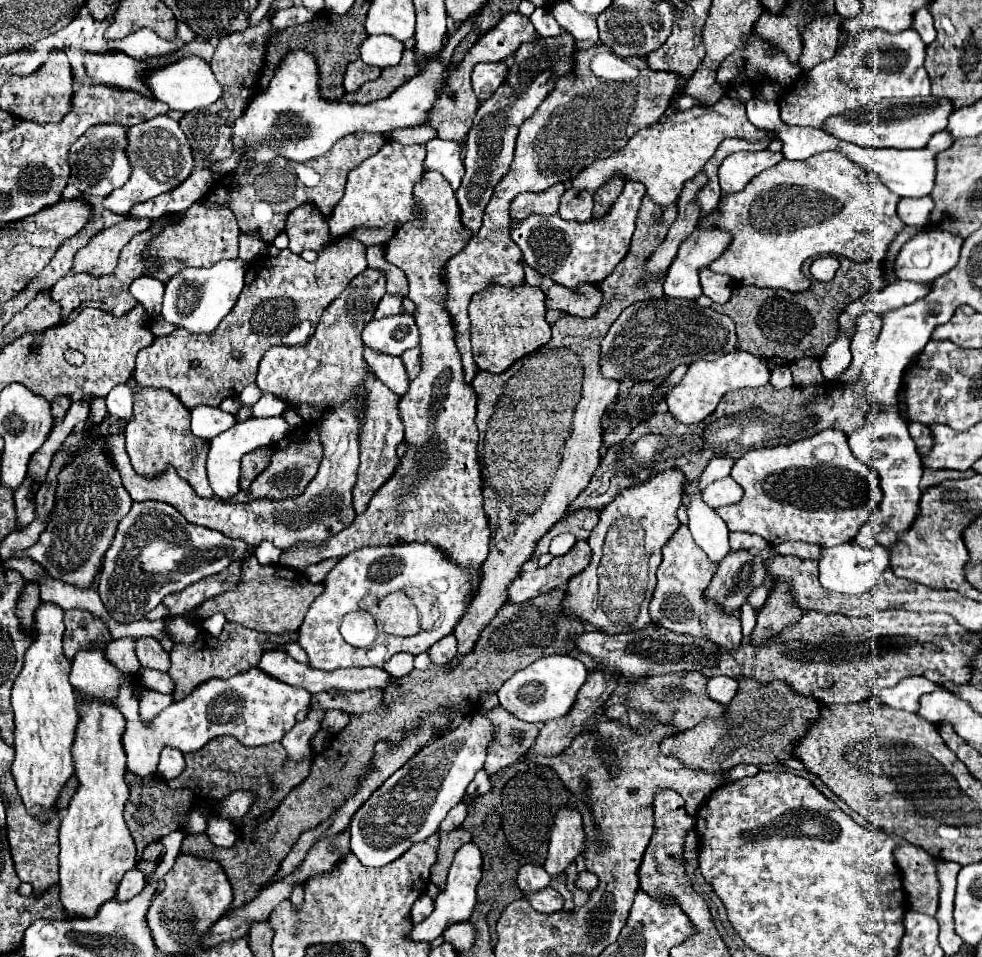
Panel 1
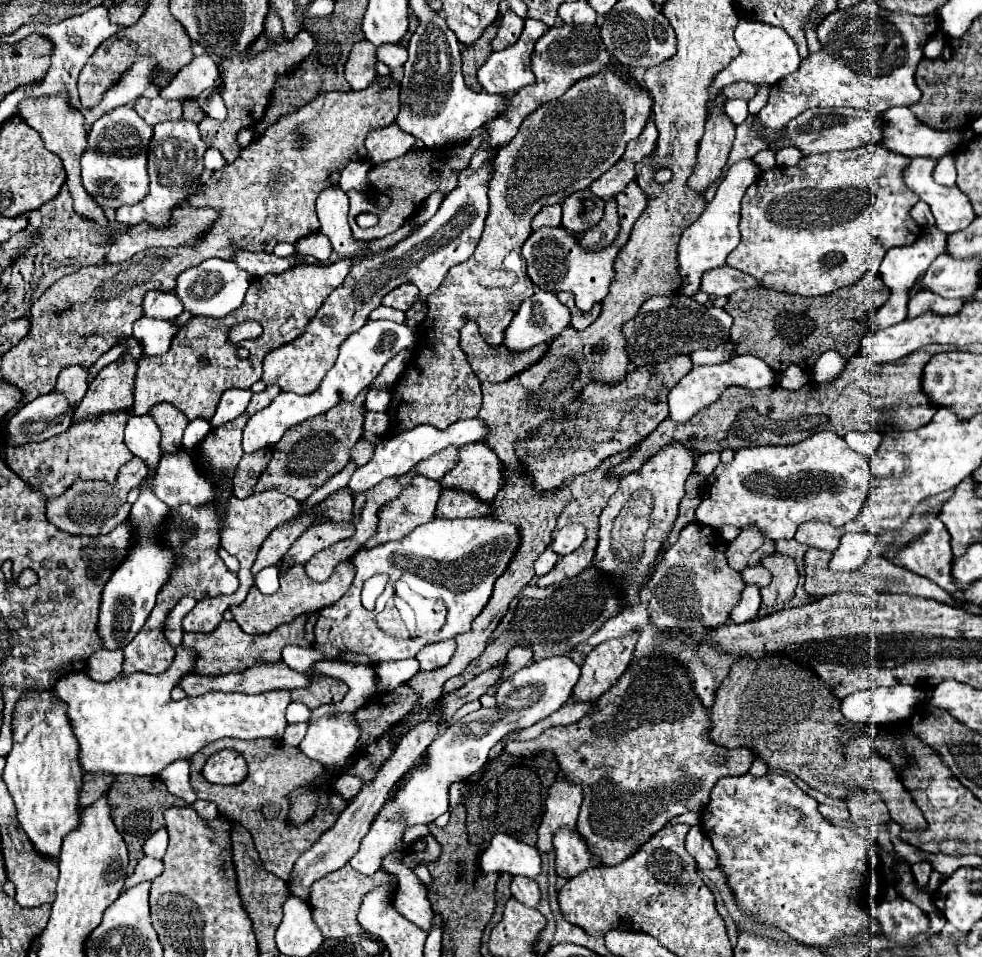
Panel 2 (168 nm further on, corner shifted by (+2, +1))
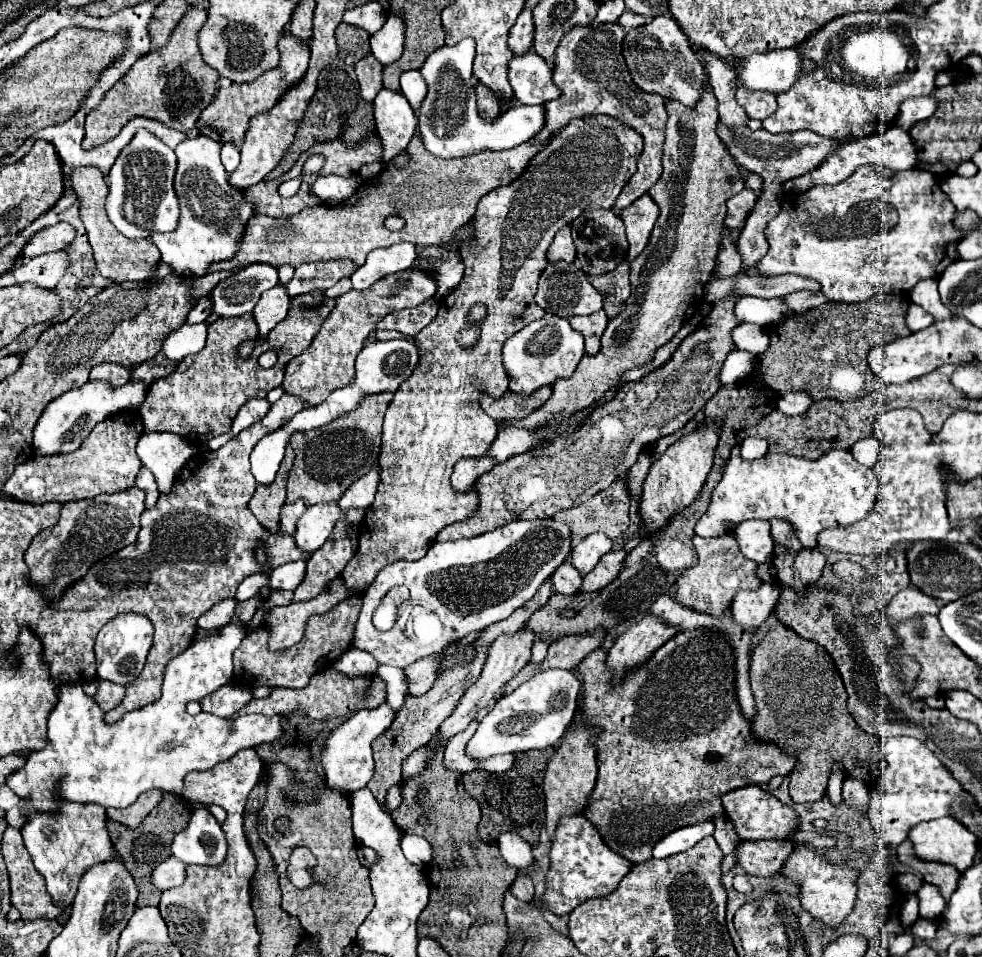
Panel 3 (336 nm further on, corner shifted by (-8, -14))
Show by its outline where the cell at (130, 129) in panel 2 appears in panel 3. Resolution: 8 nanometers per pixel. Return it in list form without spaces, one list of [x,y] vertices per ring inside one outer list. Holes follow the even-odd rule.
[[[138,130],[132,142],[120,152],[108,174],[110,194],[106,212],[112,224],[128,238],[150,238],[154,232],[172,232],[178,224],[180,204],[174,192],[174,168],[178,166],[174,150],[162,144],[146,130]]]

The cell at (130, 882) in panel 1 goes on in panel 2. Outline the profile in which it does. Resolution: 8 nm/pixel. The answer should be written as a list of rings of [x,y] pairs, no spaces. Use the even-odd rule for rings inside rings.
[[[142,857],[142,859],[138,861],[134,873],[126,877],[126,881],[124,881],[124,889],[134,887],[134,885],[138,885],[138,883],[142,883],[142,881],[152,881],[152,879],[156,879],[156,877],[162,873],[162,869],[164,869],[164,865],[162,865],[160,859]]]

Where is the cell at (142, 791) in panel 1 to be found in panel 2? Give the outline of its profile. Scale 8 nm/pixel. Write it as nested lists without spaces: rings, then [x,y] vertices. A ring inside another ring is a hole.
[[[120,775],[114,777],[112,789],[108,791],[108,799],[112,805],[112,819],[116,829],[122,833],[128,851],[130,851],[130,865],[128,865],[128,873],[132,873],[134,865],[144,857],[142,853],[142,843],[158,829],[164,827],[164,811],[172,805],[182,805],[180,797],[172,797],[172,793],[168,793],[168,789],[164,787],[164,783],[158,777],[128,777],[128,775]]]

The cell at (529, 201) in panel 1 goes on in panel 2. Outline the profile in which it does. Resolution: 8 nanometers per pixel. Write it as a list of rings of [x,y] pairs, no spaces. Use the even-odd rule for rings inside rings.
[[[546,205],[540,213],[536,213],[536,217],[532,219],[532,229],[536,231],[542,225],[560,225],[560,217],[562,217],[562,207],[560,205]]]

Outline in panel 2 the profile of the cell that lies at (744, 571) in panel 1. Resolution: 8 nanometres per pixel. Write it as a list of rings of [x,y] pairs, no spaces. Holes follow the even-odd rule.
[[[744,529],[732,543],[728,543],[726,557],[728,565],[736,569],[738,573],[744,571],[748,565],[758,565],[762,557],[768,557],[774,553],[774,543],[760,535],[756,529]]]

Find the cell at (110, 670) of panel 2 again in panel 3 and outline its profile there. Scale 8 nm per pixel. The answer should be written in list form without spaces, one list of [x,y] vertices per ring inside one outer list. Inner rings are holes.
[[[102,680],[98,684],[100,686],[98,686],[98,694],[94,696],[94,700],[98,702],[98,706],[104,712],[110,712],[112,708],[116,708],[122,702],[126,688],[120,686],[120,684],[114,684],[114,682],[106,682],[106,680]]]

